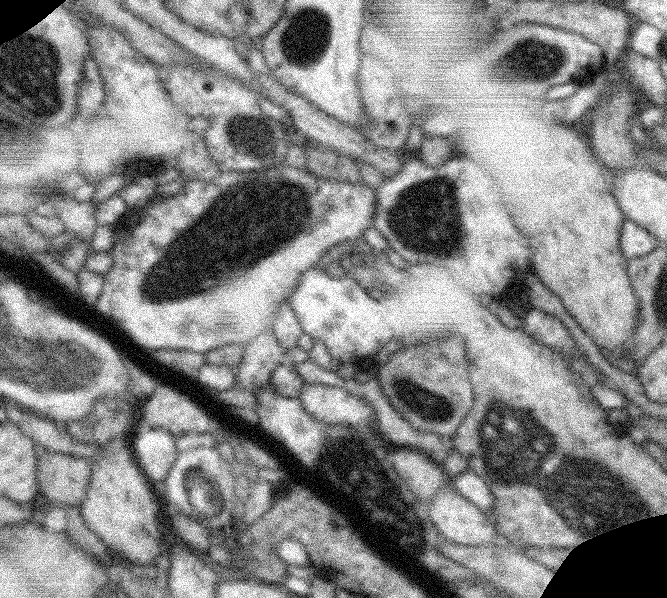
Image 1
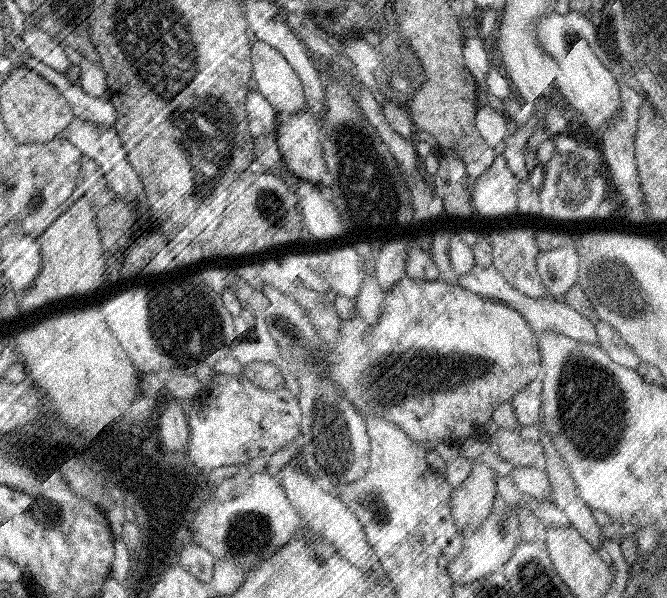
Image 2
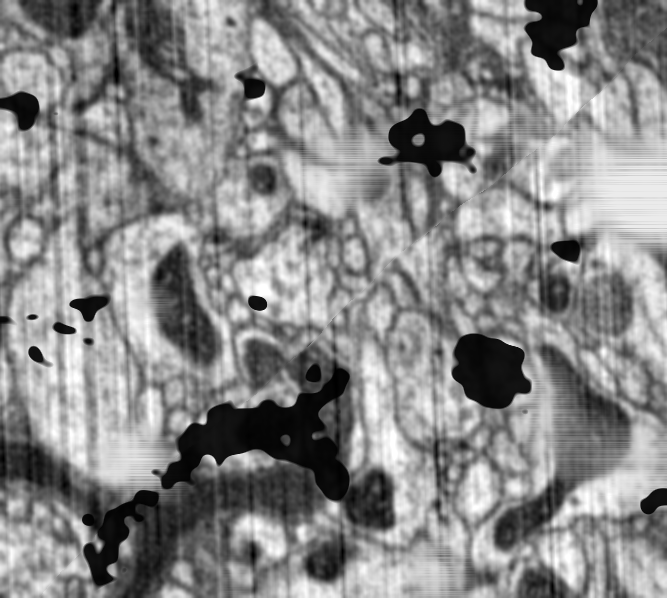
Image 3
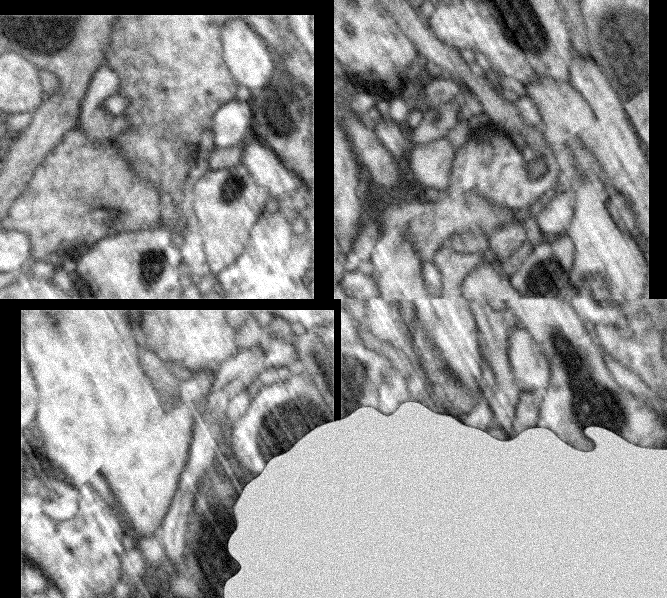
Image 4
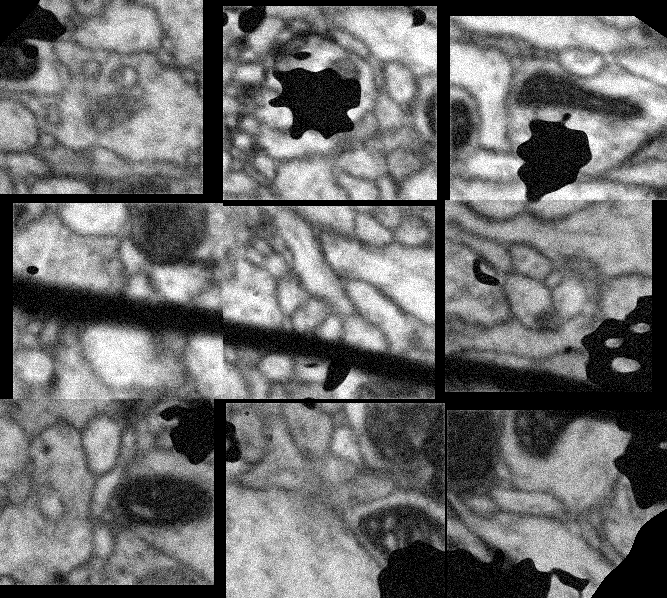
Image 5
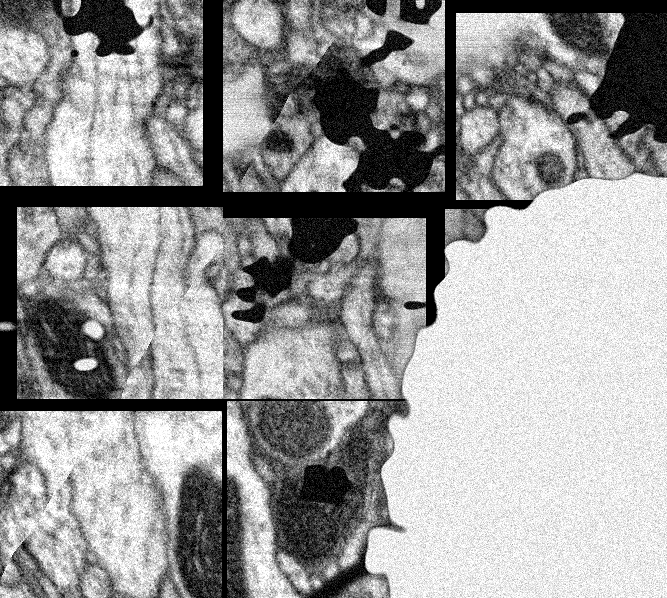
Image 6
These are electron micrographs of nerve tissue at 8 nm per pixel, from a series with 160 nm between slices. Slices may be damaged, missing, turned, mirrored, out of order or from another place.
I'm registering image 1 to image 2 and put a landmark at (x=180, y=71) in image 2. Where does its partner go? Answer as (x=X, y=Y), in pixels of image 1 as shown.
(x=561, y=482)

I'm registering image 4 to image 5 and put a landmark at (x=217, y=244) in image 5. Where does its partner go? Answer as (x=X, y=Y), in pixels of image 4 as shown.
(x=290, y=160)

